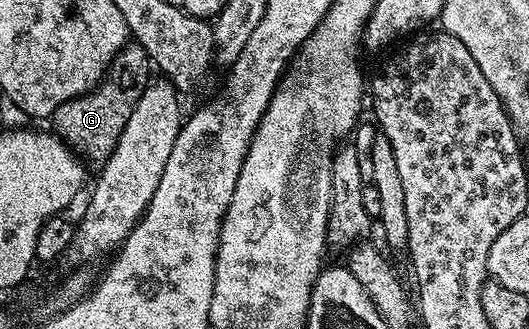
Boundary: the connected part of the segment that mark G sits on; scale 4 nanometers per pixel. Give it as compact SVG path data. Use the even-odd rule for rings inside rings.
M136 42L126 43L116 58L109 63L109 71L101 77L100 84L91 92L68 100L53 111L52 131L60 136L78 156L86 161L94 160L100 166L115 150L117 139L123 134L123 126L135 110L135 102L151 83L151 61L149 55Z

